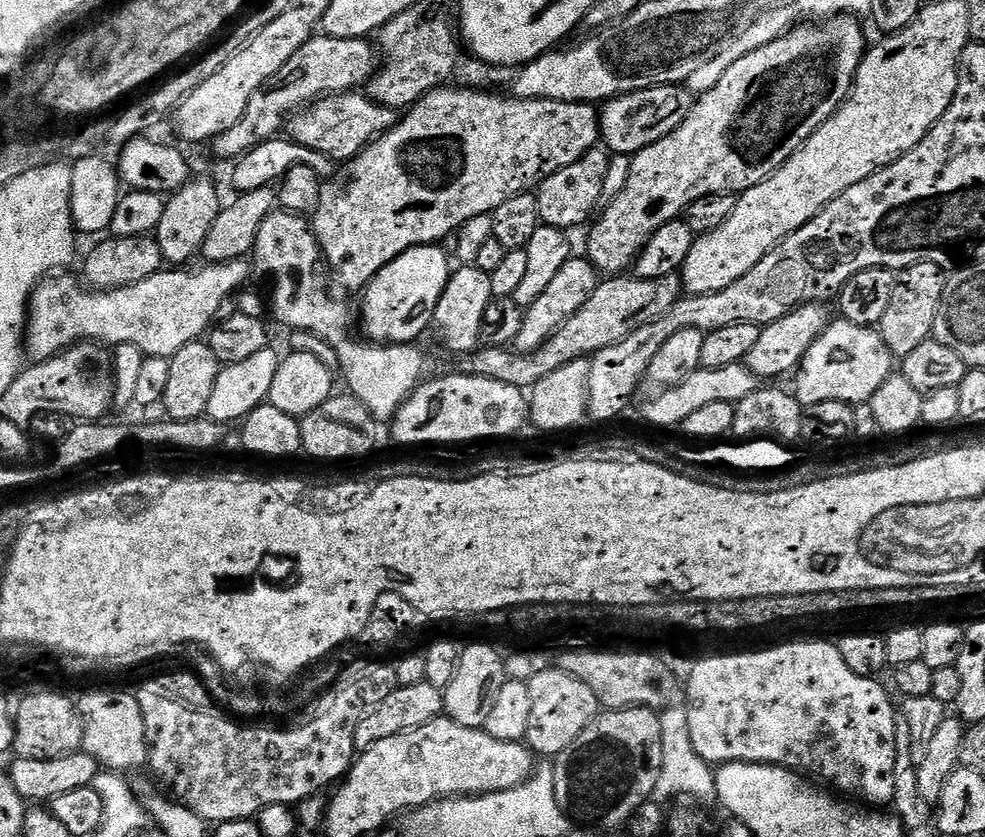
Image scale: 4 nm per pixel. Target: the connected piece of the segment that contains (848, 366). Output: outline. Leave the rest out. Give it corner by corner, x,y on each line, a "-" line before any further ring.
843,318
833,319
806,350
800,367
794,373
796,401
801,406
818,402
846,402
853,406
867,404
878,391
878,386
893,375
892,363
892,351
886,342
882,342
876,328
858,326

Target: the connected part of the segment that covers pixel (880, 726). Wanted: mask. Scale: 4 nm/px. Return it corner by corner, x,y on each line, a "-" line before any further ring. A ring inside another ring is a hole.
796,640
793,644
780,644
777,648
764,648
761,652
740,652
737,656
708,656
705,660
697,659
693,666
693,673
686,681
690,739
699,758
704,759
711,766
733,764
734,762
776,764
780,768
791,768
793,772
807,774
812,778
821,776
825,780
825,782
823,781
825,785
833,784
833,786
828,786
845,797
859,798
872,806
888,806
891,805
894,798
894,758
896,757
898,708
897,705
896,708
892,705
887,690
879,684
880,682
879,679
871,676
854,674
854,670
850,670
850,666
846,666
842,654
838,654
835,643
827,644
824,640

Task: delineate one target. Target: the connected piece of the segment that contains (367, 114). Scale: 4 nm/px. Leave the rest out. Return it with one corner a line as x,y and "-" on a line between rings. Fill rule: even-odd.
359,91
341,92
339,96
326,96
308,104
287,121
286,128
291,139
310,150
318,150
331,160
352,160
383,132
396,125
398,116
393,109
383,108

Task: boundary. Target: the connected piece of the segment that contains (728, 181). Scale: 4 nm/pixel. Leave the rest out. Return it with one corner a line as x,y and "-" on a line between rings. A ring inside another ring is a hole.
851,14
829,16
819,22
797,23
796,27
791,28
786,35
779,36
774,42
770,42
766,46
753,46
750,54
738,58
734,62
734,66
730,66
730,70
726,70
726,74
722,74
722,78
718,78
718,86
699,93
695,97
690,114
682,122
682,126
678,126
673,132
666,134
666,138
658,138
658,142
646,146
641,152
637,152
632,157
630,179
626,182
626,190
622,190
622,194
618,194
614,198
614,202
606,205
603,211
599,213
599,216
601,215
600,221
598,221
598,216
595,223
591,225
591,228
593,228
592,233
588,236
588,252
586,252
586,256
587,259
592,261
594,267
596,267
597,273
627,273
635,265
636,256
642,250
642,246
646,246
646,242
650,242
654,230
658,230
658,226
666,226
666,222
681,219
687,213
688,207
695,200
706,198
706,194
722,194
723,192
739,194
745,192
754,186
758,186
758,182
762,182
771,172
782,167
811,138
814,130
818,130
818,126
822,126
822,122
829,120
843,106
844,100
850,94
852,83
856,77
856,71
858,70
858,66
863,62
866,51
864,28
860,23
861,21

